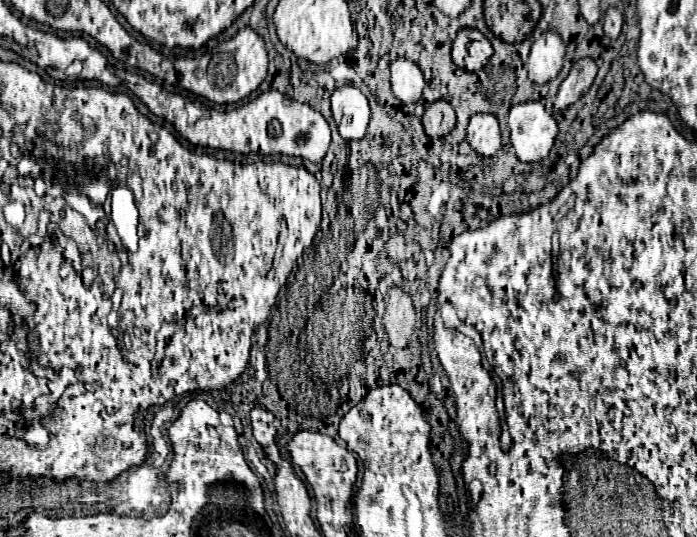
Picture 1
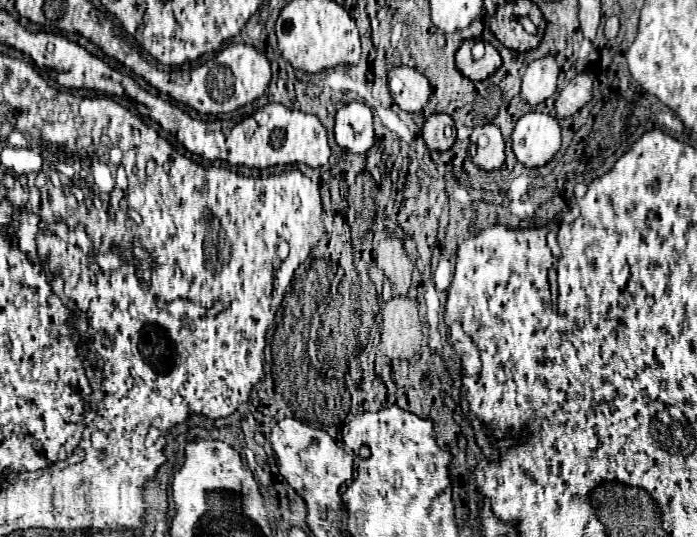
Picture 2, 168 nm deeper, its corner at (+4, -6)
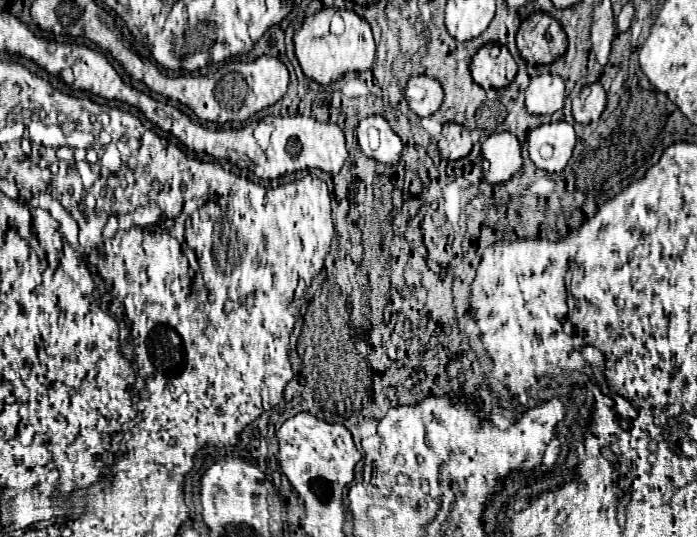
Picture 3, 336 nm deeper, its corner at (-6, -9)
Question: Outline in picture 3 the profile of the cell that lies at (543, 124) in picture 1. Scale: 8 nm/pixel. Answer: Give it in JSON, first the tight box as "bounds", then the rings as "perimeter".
{"bounds":[529,121,575,173],"perimeter":[[[565,121],[539,125],[529,133],[531,161],[543,171],[561,173],[571,159],[575,141],[575,129]]]}

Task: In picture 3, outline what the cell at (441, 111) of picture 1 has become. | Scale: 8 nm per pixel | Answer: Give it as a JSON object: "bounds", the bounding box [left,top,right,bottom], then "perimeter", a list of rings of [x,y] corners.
{"bounds":[439,123,471,161],"perimeter":[[[445,123],[443,137],[439,139],[439,151],[443,159],[457,161],[469,155],[471,151],[471,135],[459,123]]]}

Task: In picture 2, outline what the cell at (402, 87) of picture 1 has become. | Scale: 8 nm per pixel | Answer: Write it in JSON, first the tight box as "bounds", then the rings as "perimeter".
{"bounds":[389,66,431,112],"perimeter":[[[397,66],[389,70],[389,90],[395,104],[405,112],[421,112],[427,104],[431,86],[423,74],[413,74],[409,66]]]}

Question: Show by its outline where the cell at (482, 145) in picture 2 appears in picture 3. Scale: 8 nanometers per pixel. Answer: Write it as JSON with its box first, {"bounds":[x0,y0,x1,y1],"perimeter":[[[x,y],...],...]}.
{"bounds":[481,133,521,183],"perimeter":[[[493,133],[481,145],[483,157],[489,161],[489,171],[485,179],[489,183],[505,183],[509,181],[521,167],[521,145],[513,133]]]}

